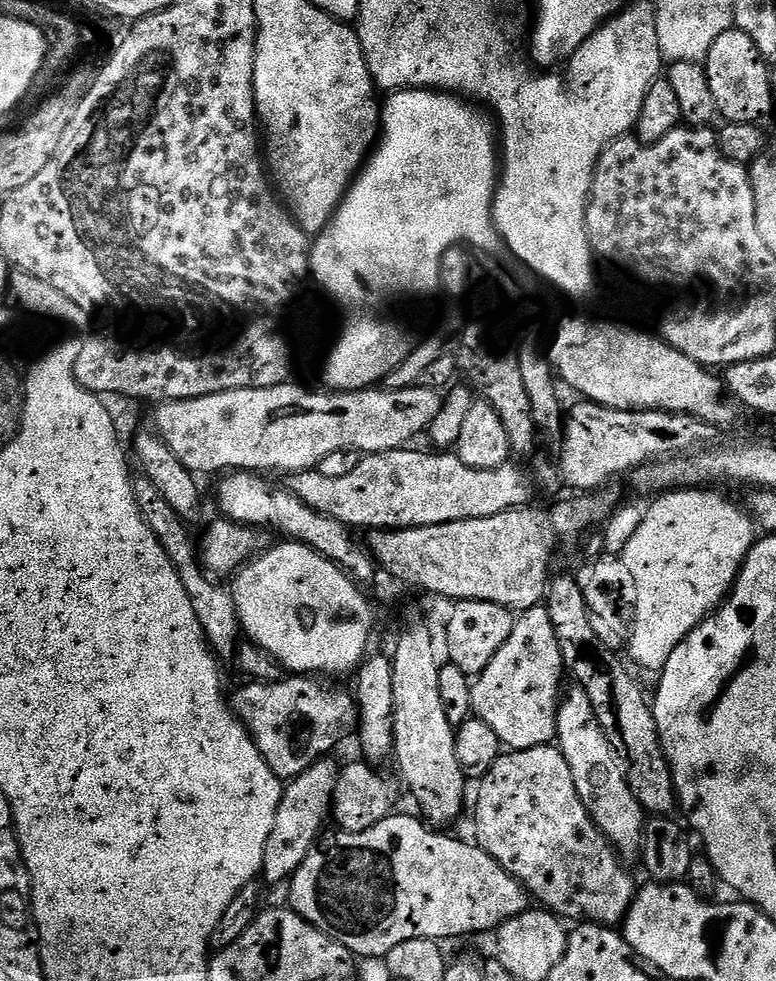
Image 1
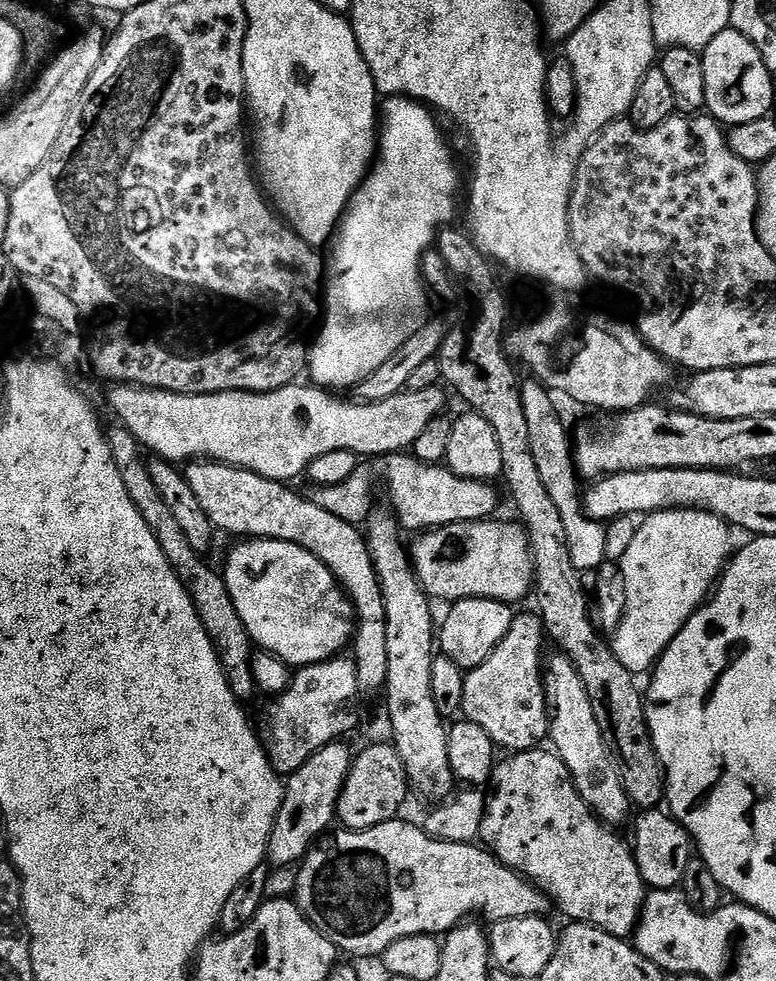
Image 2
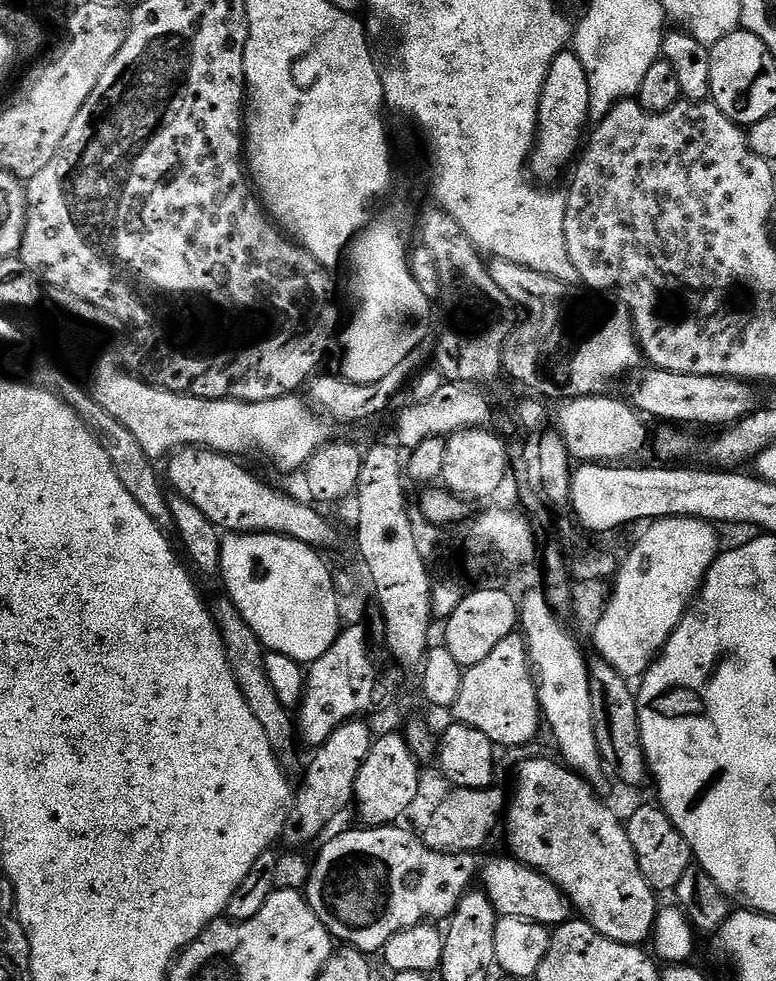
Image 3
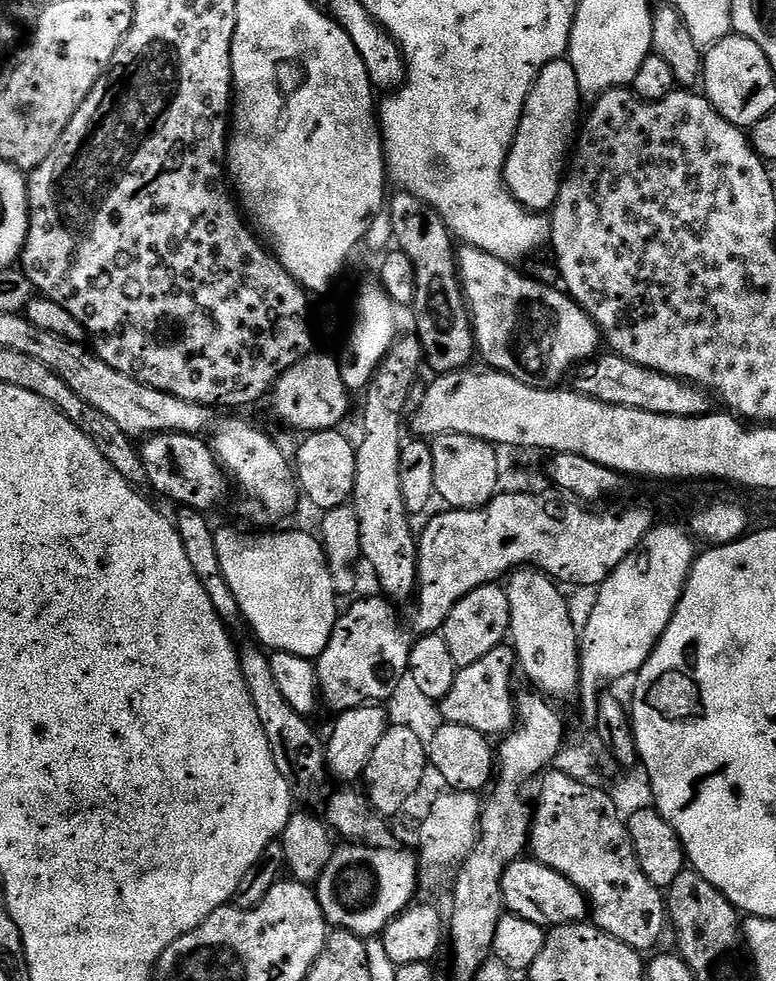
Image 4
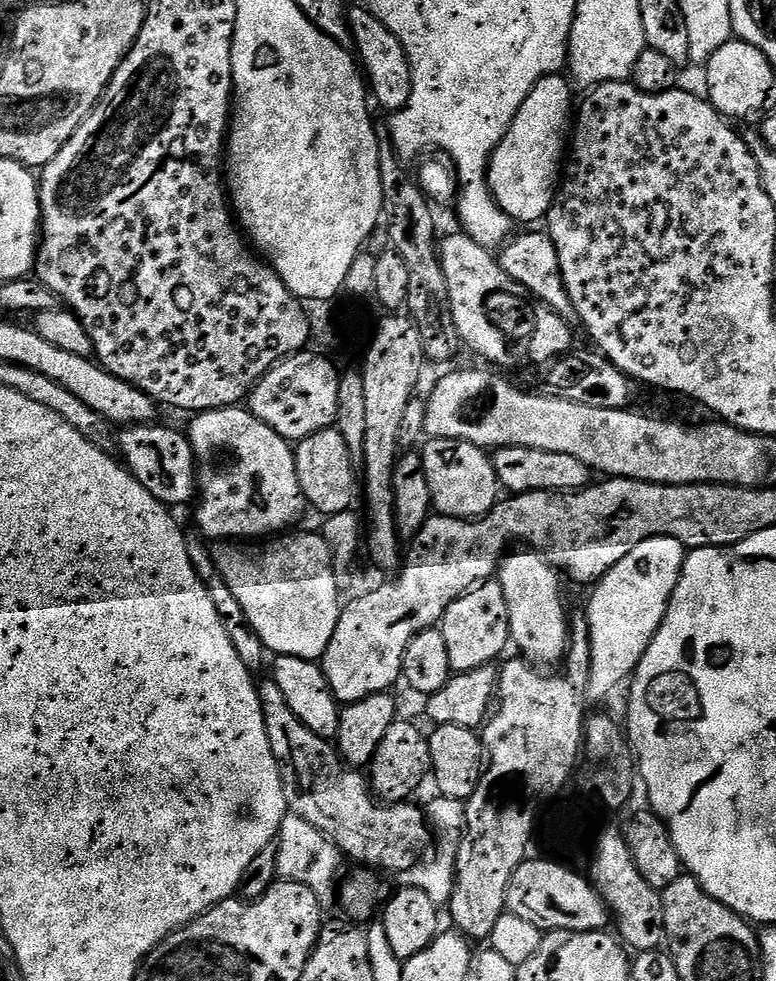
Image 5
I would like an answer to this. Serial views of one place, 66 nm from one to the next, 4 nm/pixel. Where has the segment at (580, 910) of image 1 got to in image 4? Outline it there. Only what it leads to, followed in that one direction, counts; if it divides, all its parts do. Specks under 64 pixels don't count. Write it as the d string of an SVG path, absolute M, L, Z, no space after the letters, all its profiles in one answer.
M555 770L544 773L543 784L544 793L538 796L532 817L532 832L528 835L531 859L550 866L550 870L556 870L578 888L588 899L591 923L635 952L647 953L647 948L654 947L663 938L664 928L666 932L666 896L643 873L626 820L620 816L611 795L596 788L595 783L584 784Z

